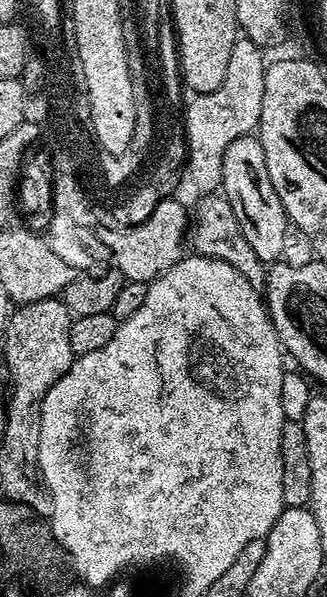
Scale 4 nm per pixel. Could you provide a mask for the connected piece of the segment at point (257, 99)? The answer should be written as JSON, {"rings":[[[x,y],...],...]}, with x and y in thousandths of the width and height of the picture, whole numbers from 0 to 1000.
{"rings":[[[734,60],[725,62],[716,80],[703,80],[703,102],[691,107],[691,129],[679,141],[654,147],[654,154],[596,159],[575,178],[575,191],[560,193],[560,226],[575,246],[569,266],[569,298],[587,303],[615,327],[657,325],[676,317],[679,261],[691,261],[691,248],[716,241],[716,235],[761,229],[792,213],[801,194],[801,147],[813,147],[813,95],[810,85],[777,67]]]}

